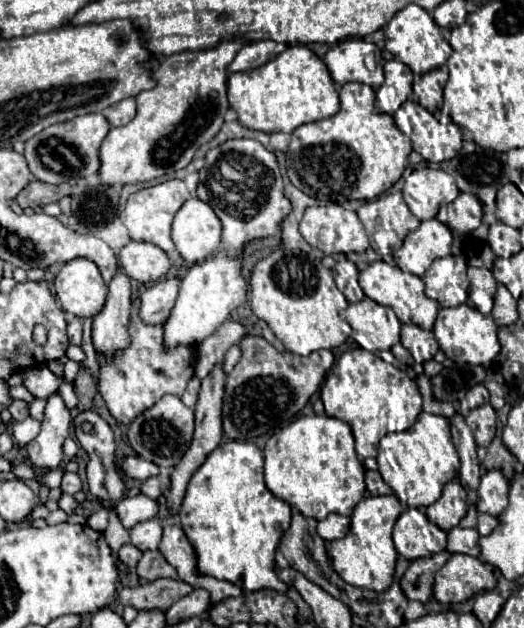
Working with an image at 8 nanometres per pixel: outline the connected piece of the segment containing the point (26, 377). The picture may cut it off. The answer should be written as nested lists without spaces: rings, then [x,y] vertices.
[[[47,365],[29,367],[29,369],[25,369],[25,373],[23,373],[23,385],[25,385],[37,399],[47,399],[49,393],[57,391],[63,381],[65,381],[65,379],[53,375]]]

